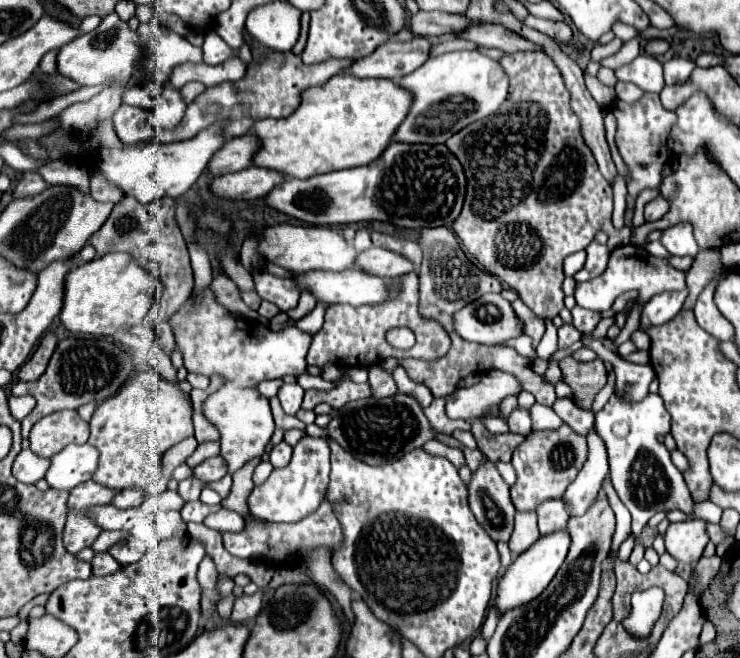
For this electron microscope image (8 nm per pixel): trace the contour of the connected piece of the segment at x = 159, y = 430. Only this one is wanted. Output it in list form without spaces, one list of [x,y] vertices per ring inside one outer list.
[[[140,370],[120,388],[120,392],[116,396],[102,402],[90,420],[90,444],[94,448],[98,448],[98,452],[100,452],[98,468],[92,478],[98,484],[114,488],[114,490],[146,486],[148,482],[152,482],[158,476],[164,452],[192,434],[194,434],[192,408],[186,402],[184,394],[178,390],[178,386],[166,382],[154,370]]]

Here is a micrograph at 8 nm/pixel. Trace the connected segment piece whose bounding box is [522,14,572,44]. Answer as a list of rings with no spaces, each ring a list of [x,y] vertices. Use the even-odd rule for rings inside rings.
[[[526,16],[526,20],[522,20],[524,26],[530,26],[554,40],[560,40],[564,44],[568,44],[572,40],[572,30],[566,22],[554,22],[554,20],[546,20],[546,18],[536,18],[536,16]]]

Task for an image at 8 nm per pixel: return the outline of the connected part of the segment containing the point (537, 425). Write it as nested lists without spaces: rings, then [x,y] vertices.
[[[534,404],[530,408],[530,416],[532,416],[532,430],[558,428],[558,424],[562,424],[562,420],[556,416],[552,408],[542,408],[540,404]]]

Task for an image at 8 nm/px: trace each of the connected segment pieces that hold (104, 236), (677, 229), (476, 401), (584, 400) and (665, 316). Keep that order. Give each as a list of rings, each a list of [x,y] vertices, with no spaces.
[[[124,194],[122,200],[114,206],[108,220],[102,224],[102,228],[94,232],[94,236],[88,240],[88,244],[96,248],[98,256],[110,252],[128,252],[138,260],[138,264],[148,268],[152,276],[162,278],[162,282],[166,284],[166,292],[158,302],[160,308],[168,308],[168,312],[178,312],[186,304],[194,288],[194,272],[190,268],[186,242],[174,220],[172,198],[162,198],[150,204],[142,204],[134,196]]]
[[[676,224],[664,230],[660,242],[672,256],[696,256],[696,240],[690,224]]]
[[[484,372],[480,382],[470,388],[458,388],[446,396],[446,416],[450,420],[474,420],[490,406],[500,404],[508,394],[518,394],[518,380],[506,372]]]
[[[574,358],[560,360],[562,380],[572,386],[574,398],[578,400],[580,408],[590,410],[594,396],[606,384],[606,368],[604,362],[598,358],[594,362],[578,362]]]
[[[684,288],[680,292],[656,294],[650,302],[646,302],[640,324],[650,326],[650,324],[664,324],[664,322],[672,320],[682,310],[686,296],[688,296],[688,288]]]

